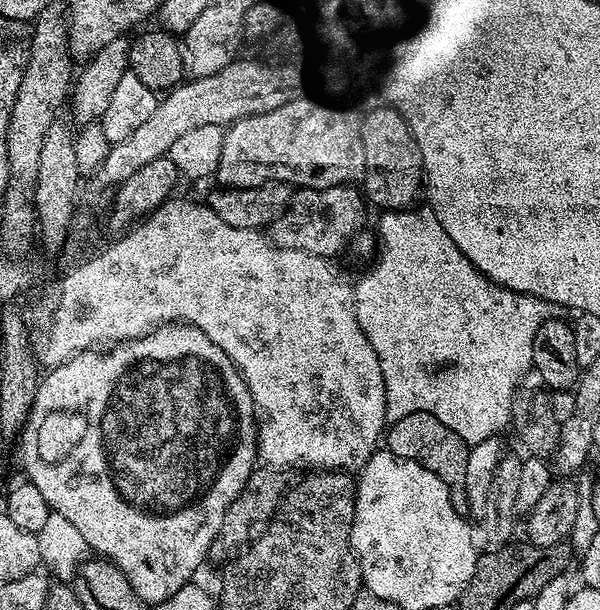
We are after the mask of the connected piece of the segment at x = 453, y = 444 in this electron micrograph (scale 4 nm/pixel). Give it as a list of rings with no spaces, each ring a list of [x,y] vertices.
[[[415,412],[406,414],[406,418],[391,421],[386,428],[386,448],[396,456],[407,460],[416,460],[426,470],[438,474],[442,482],[448,487],[450,502],[454,510],[462,517],[469,515],[468,499],[466,498],[466,458],[469,445],[464,443],[450,426],[438,422],[434,414],[429,412]]]

